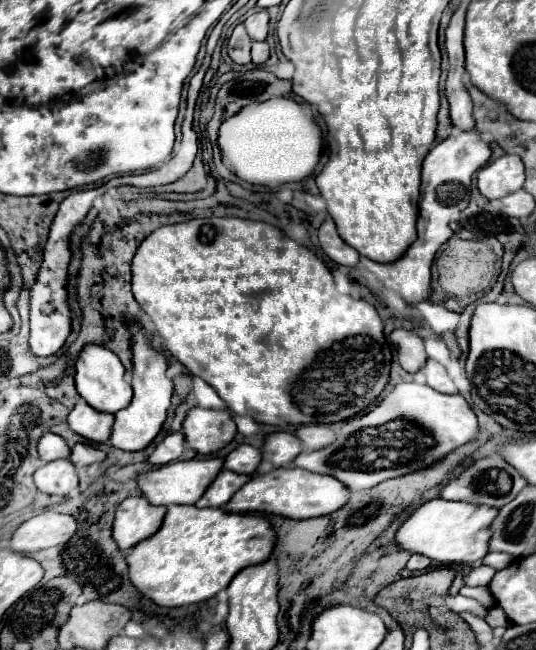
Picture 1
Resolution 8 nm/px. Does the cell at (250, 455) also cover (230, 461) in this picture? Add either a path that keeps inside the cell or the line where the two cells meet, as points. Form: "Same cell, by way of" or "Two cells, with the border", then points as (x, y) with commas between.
Same cell, by way of (239, 456)

